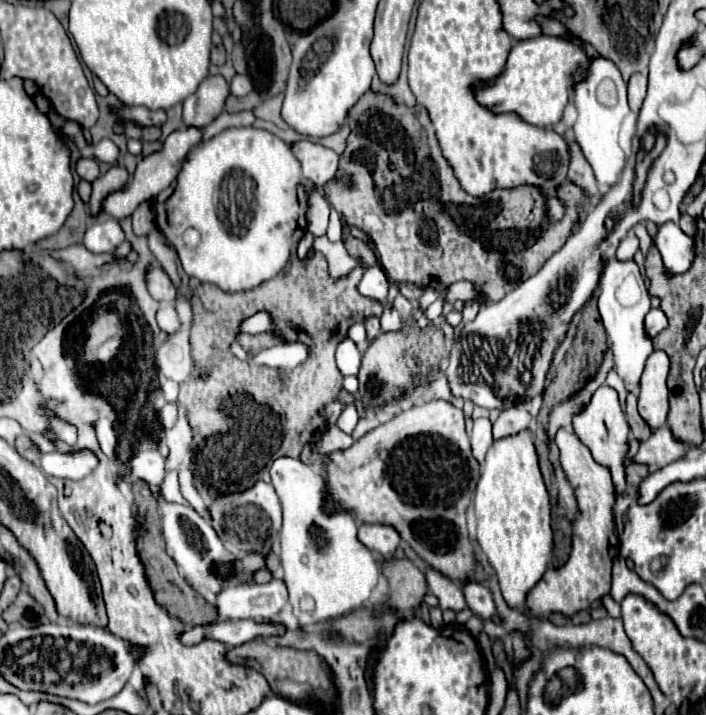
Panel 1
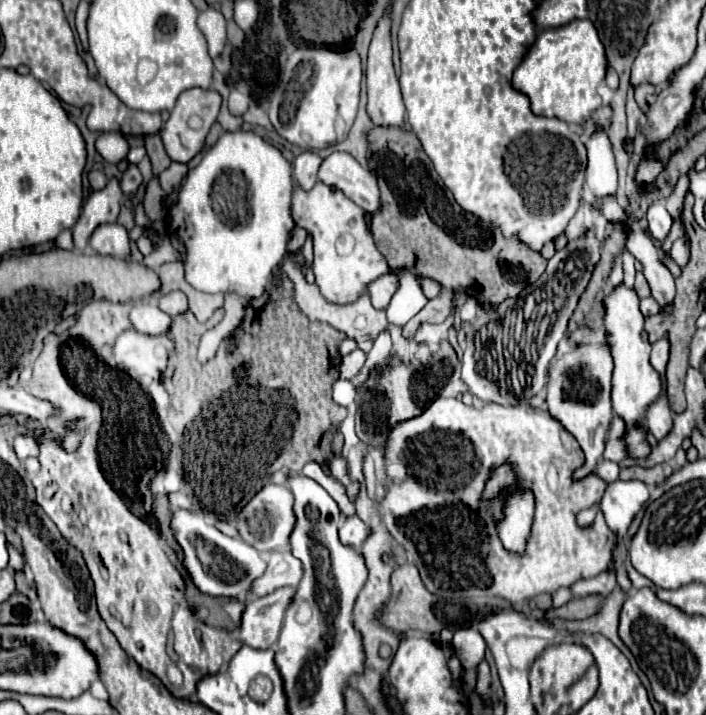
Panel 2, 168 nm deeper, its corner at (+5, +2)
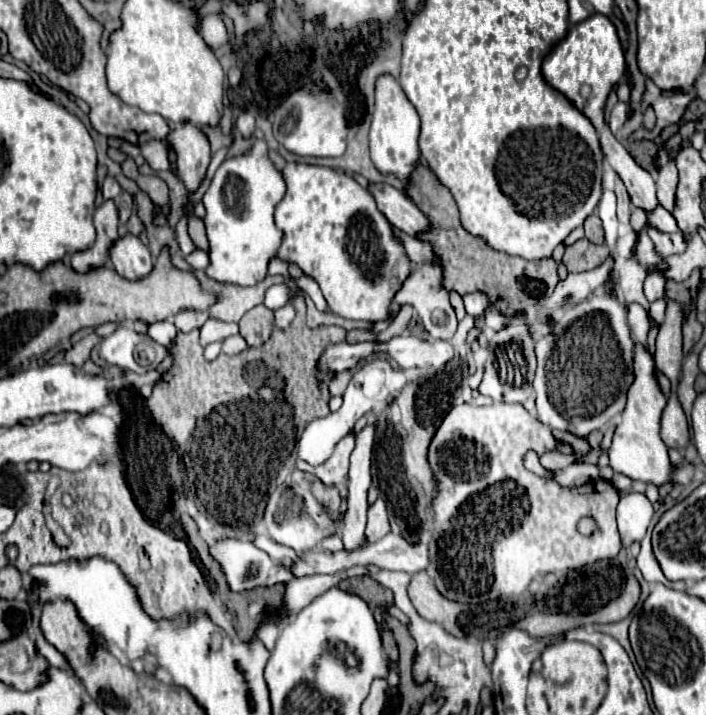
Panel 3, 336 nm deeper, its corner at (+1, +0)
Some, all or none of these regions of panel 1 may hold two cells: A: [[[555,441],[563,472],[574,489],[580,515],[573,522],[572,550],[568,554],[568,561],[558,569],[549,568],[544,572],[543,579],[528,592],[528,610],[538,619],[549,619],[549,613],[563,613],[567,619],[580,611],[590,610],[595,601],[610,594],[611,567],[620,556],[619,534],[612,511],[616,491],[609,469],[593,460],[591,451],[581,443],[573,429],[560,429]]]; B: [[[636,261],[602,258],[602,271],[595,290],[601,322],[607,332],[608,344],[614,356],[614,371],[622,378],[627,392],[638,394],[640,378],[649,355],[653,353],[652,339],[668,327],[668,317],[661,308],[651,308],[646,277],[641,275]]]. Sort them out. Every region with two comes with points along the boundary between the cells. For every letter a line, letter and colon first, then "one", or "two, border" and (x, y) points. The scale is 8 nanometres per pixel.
A: one
B: two, border (650, 307), (644, 316), (643, 328), (645, 335), (651, 340)

